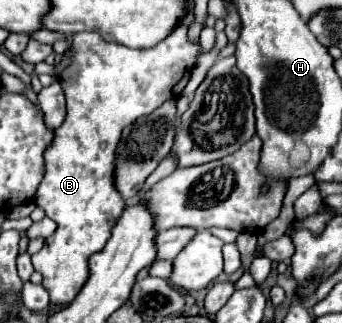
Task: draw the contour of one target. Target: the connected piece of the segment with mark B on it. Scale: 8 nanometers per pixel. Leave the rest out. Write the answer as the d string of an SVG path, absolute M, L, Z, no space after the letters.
M179 23L169 37L149 49L127 49L117 43L107 43L93 33L77 33L73 37L73 61L59 75L67 99L67 117L63 125L55 131L55 139L45 151L47 173L35 195L35 205L57 223L57 231L45 241L43 249L31 257L35 271L43 275L43 285L49 291L51 303L69 305L71 299L77 297L77 291L81 291L85 279L89 277L89 255L105 247L113 223L121 217L125 209L125 199L117 195L115 187L115 149L119 145L123 127L143 115L149 115L161 103L175 97L177 85L181 95L187 81L191 79L191 71L199 55L201 45L189 41L185 23Z

